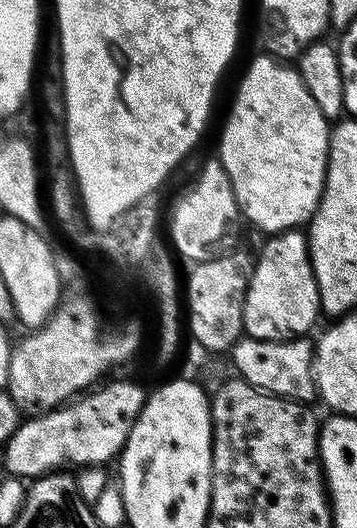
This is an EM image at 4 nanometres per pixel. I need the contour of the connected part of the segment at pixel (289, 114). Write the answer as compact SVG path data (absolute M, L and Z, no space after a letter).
M272 55L264 56L257 57L250 63L249 70L237 89L229 122L221 133L219 160L231 179L237 208L244 220L246 217L251 224L266 229L266 234L276 235L304 226L312 221L317 212L325 192L325 167L329 164L331 125L316 105L298 70Z

